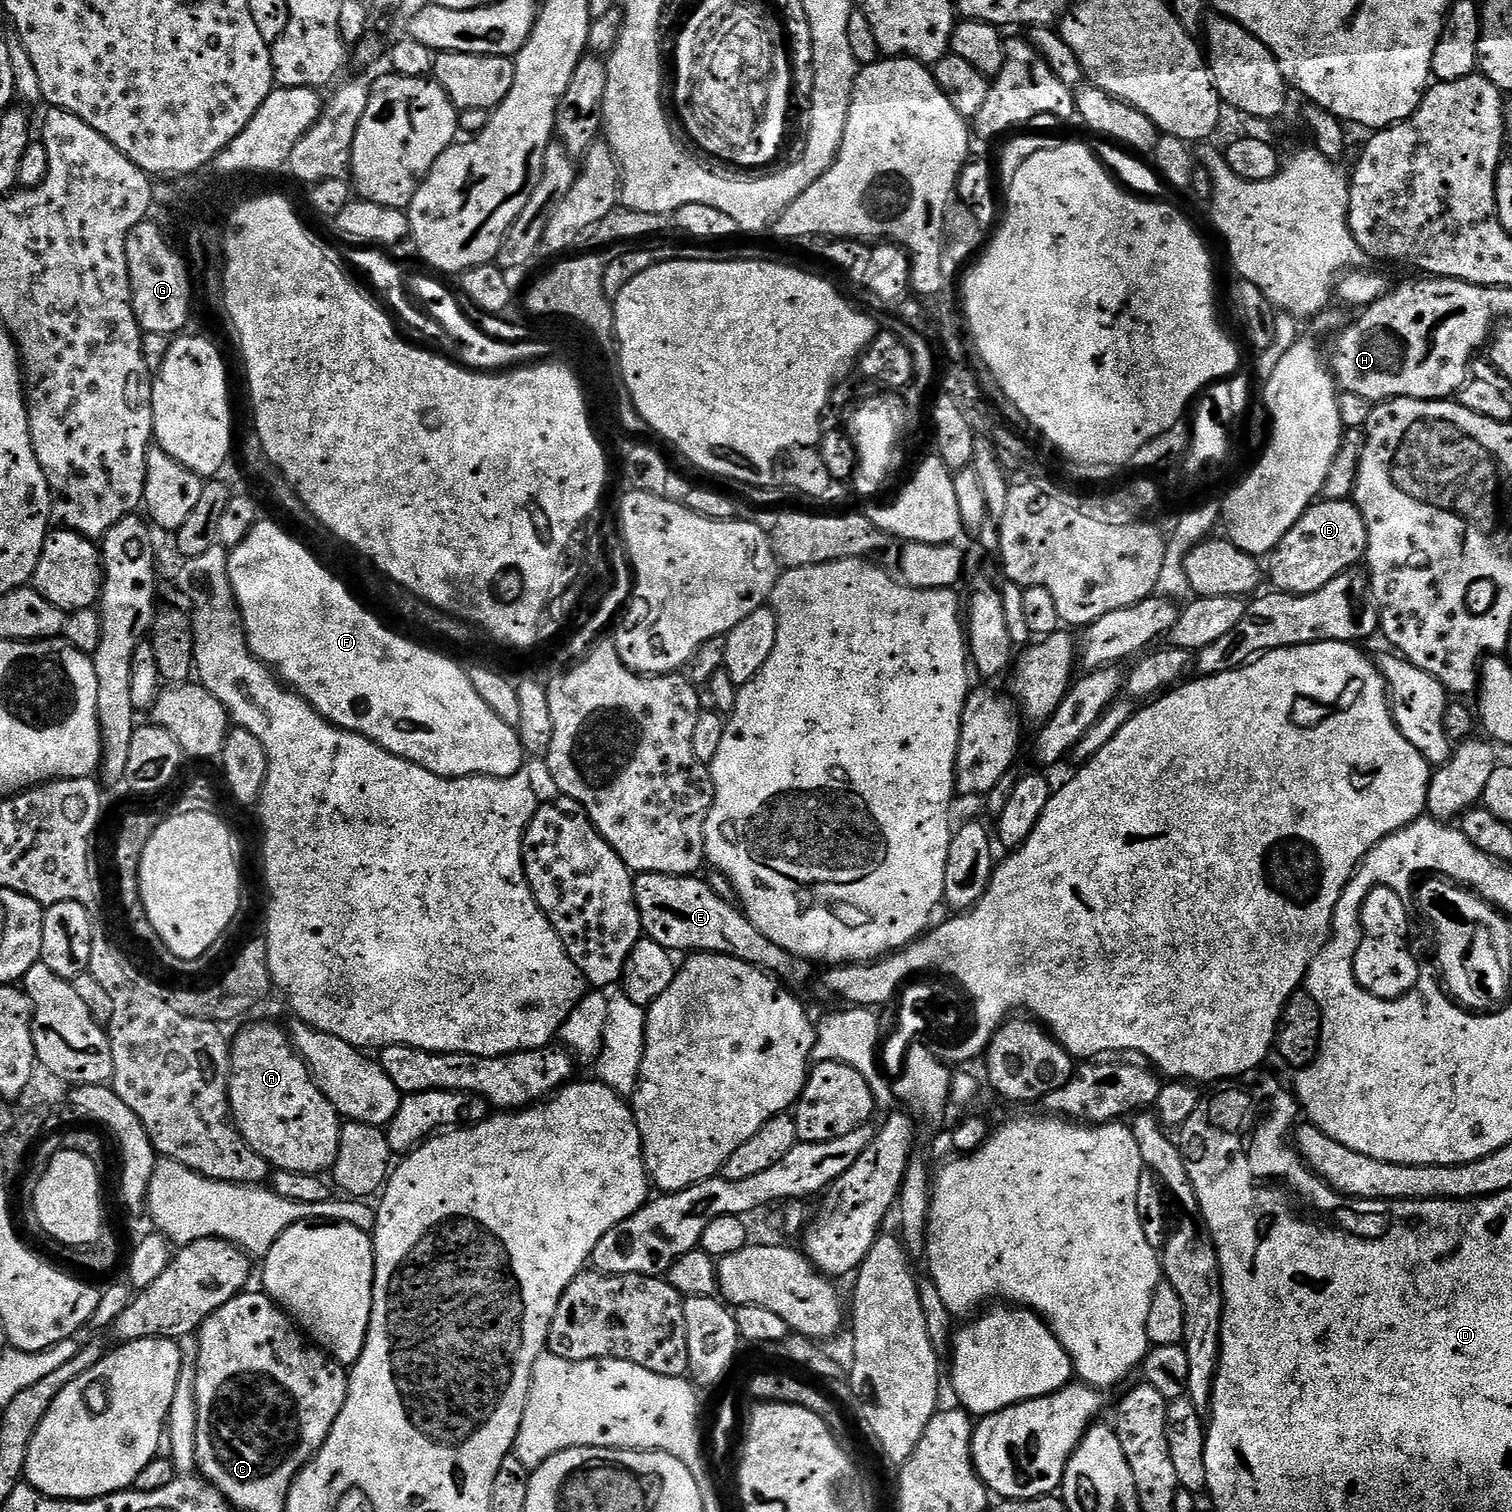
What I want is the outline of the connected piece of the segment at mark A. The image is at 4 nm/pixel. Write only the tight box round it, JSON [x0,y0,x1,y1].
[230,1024,342,1173]

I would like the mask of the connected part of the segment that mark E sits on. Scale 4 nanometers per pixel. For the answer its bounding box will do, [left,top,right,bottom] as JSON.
[633,872,813,990]

